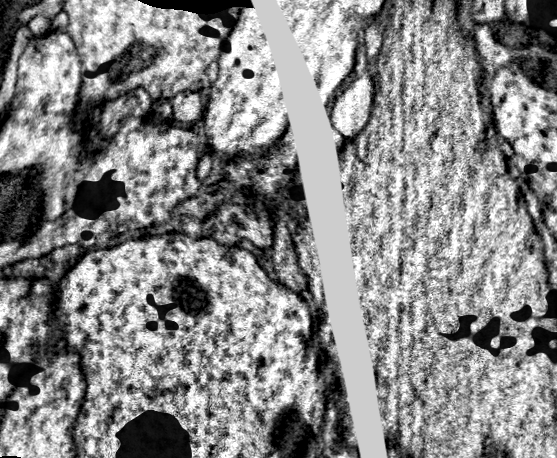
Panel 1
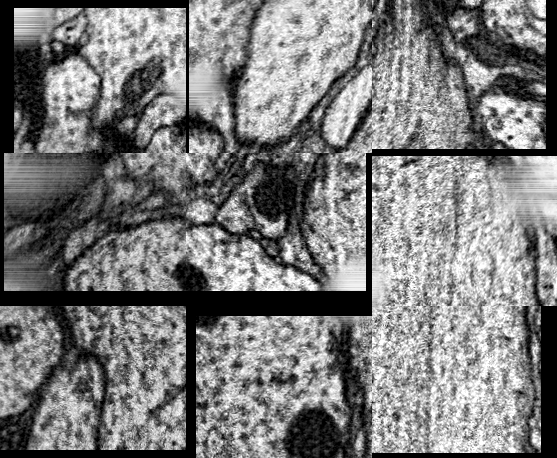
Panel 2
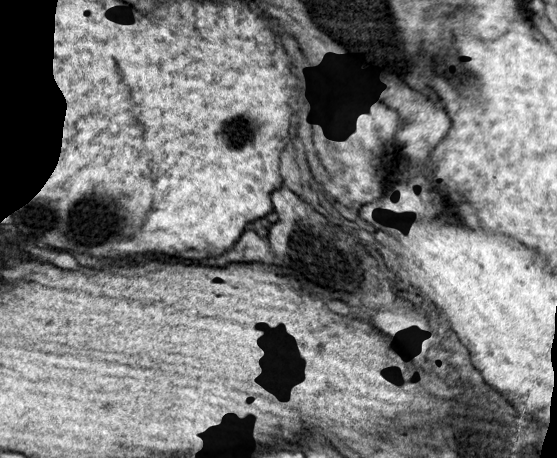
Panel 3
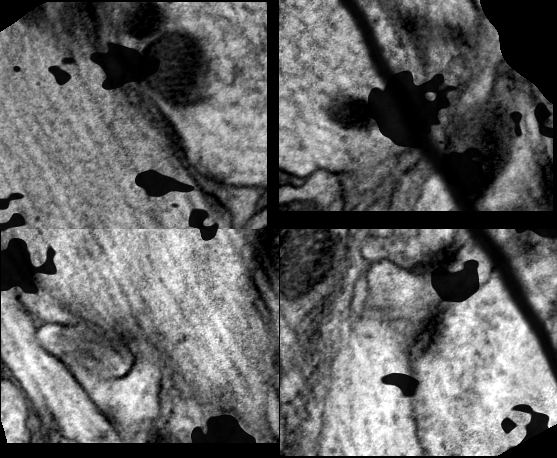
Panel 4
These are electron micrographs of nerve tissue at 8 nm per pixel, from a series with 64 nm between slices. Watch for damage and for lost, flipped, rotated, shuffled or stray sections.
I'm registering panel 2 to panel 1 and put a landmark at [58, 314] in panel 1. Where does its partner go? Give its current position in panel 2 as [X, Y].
[67, 310]

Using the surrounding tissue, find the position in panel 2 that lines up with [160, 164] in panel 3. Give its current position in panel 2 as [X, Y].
[245, 382]

